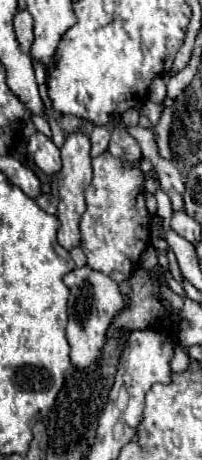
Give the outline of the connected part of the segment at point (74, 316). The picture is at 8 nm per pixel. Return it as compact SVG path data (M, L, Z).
M88 265L74 269L64 275L64 285L70 289L68 297L68 327L66 337L70 343L70 359L76 369L94 369L94 361L100 357L104 335L112 319L122 311L124 297L120 293L120 287L116 281L106 277L104 273L98 273L90 269Z

